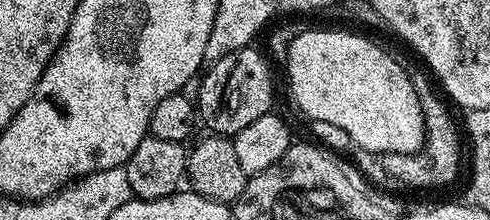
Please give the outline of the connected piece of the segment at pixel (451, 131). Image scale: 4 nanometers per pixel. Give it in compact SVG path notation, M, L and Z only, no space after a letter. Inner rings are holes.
M417 72L411 74L411 83L421 100L421 112L425 120L425 132L427 134L423 137L423 147L416 154L393 152L392 158L384 159L384 165L387 170L395 174L395 177L402 178L405 182L414 183L415 192L435 190L438 186L449 185L459 174L459 161L462 158L464 161L465 158L464 151L463 154L459 151L460 127L459 130L455 127L455 122L451 119L450 112L447 111L448 103L437 93L432 79L426 73L423 74L417 74ZM430 81L433 87L431 87ZM434 89L437 95L435 95Z

